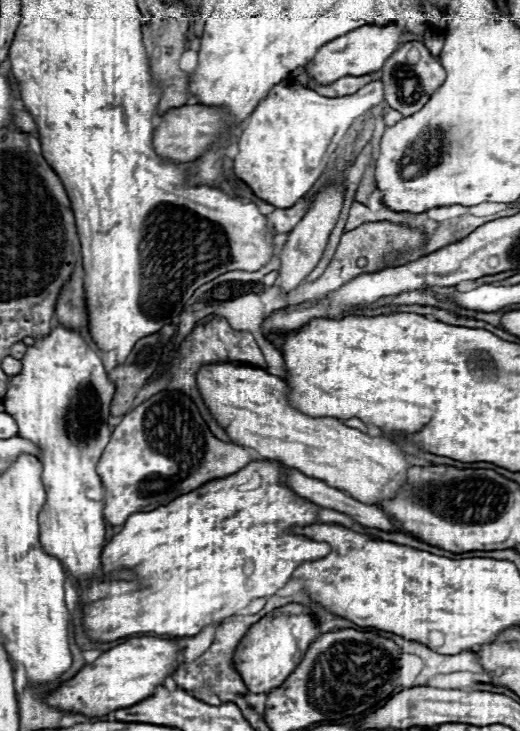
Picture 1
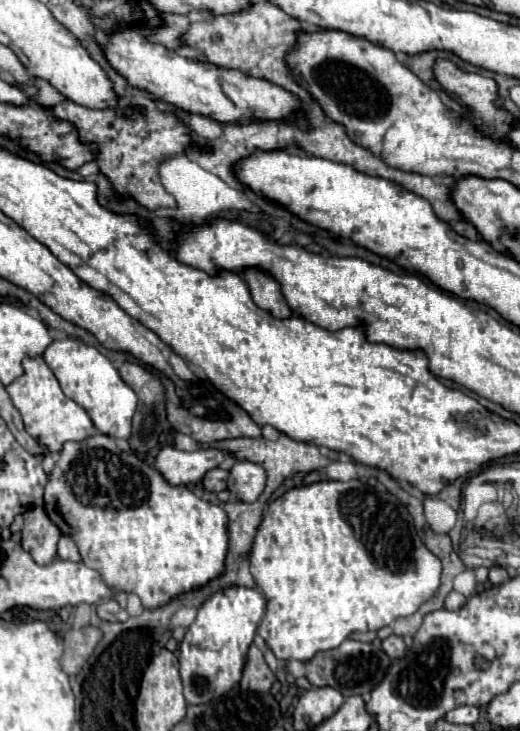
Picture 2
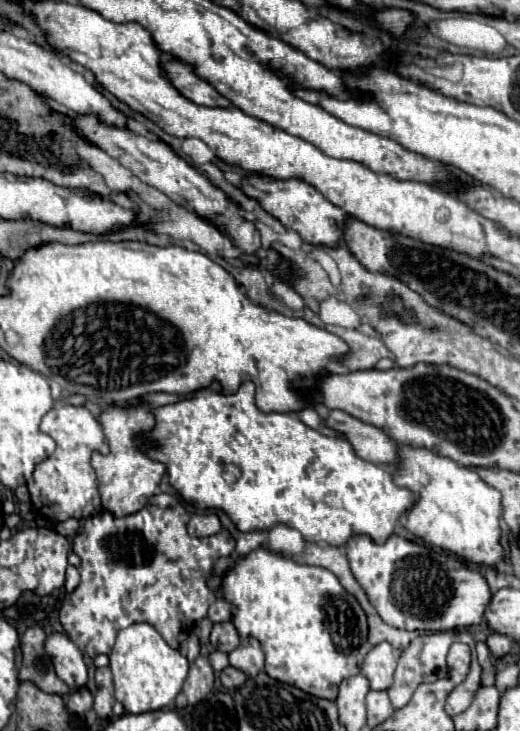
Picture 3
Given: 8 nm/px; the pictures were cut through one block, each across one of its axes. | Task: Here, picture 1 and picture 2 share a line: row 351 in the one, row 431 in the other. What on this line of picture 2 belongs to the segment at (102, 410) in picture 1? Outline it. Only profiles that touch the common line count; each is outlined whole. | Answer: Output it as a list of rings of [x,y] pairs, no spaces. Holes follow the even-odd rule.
[[[42,356],[24,358],[24,374],[16,378],[8,388],[14,406],[20,410],[26,432],[38,438],[50,452],[60,452],[62,444],[68,440],[84,440],[96,432],[90,416],[82,406],[68,400],[58,388],[58,380]]]

